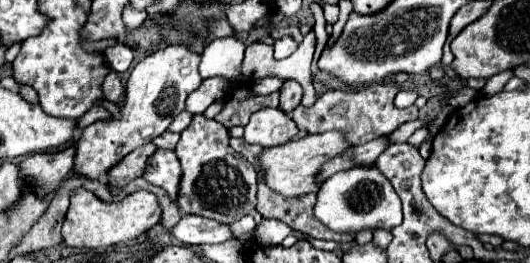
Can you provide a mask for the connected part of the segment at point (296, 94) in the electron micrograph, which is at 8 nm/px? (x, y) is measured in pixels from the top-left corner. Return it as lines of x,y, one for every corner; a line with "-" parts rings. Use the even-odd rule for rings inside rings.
292,79
284,81
284,85
280,87
280,109
290,113
300,105
300,99
302,99
302,87

